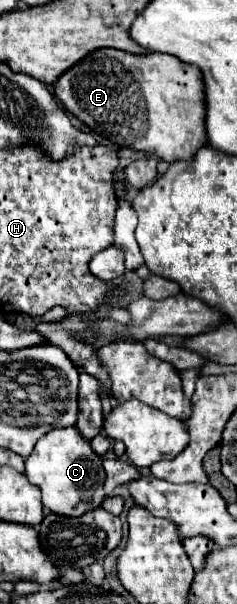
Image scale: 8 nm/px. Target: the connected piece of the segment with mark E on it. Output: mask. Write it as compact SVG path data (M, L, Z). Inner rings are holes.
M97 49L67 69L55 83L53 91L57 101L75 119L87 125L91 131L103 135L117 147L129 147L155 155L165 161L191 159L205 139L205 115L203 115L203 81L201 71L165 53L125 53L119 49Z

